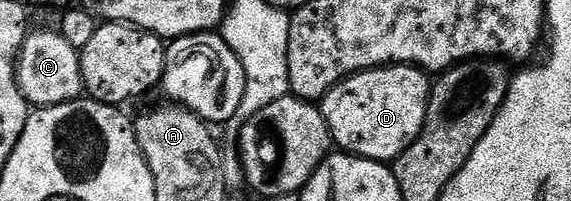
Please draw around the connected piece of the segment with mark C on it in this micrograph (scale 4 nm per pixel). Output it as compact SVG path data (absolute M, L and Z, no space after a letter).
M41 29L38 33L37 30L30 32L17 55L17 82L19 91L23 91L30 106L38 109L78 100L85 88L80 52L71 47L67 39L63 39L60 31L48 33L47 30Z

